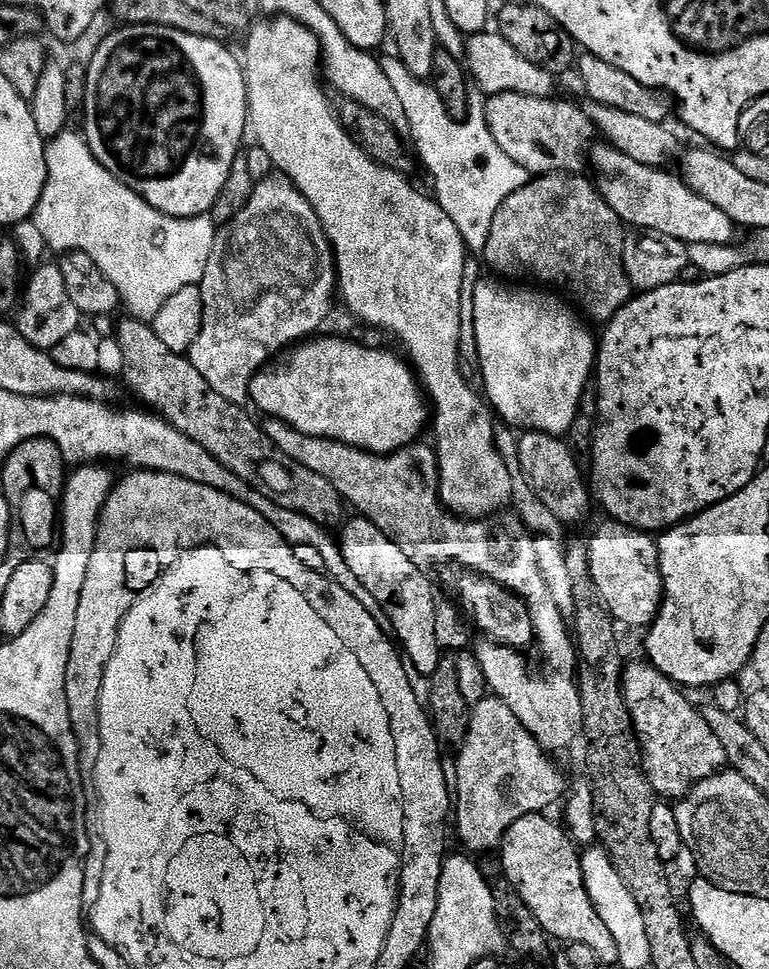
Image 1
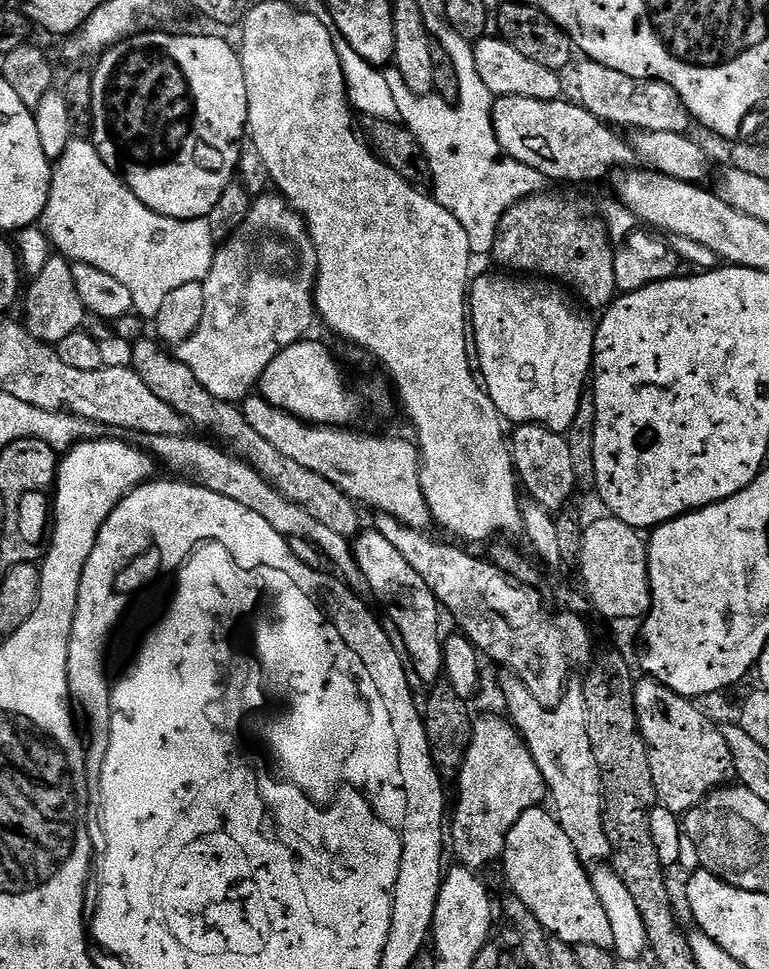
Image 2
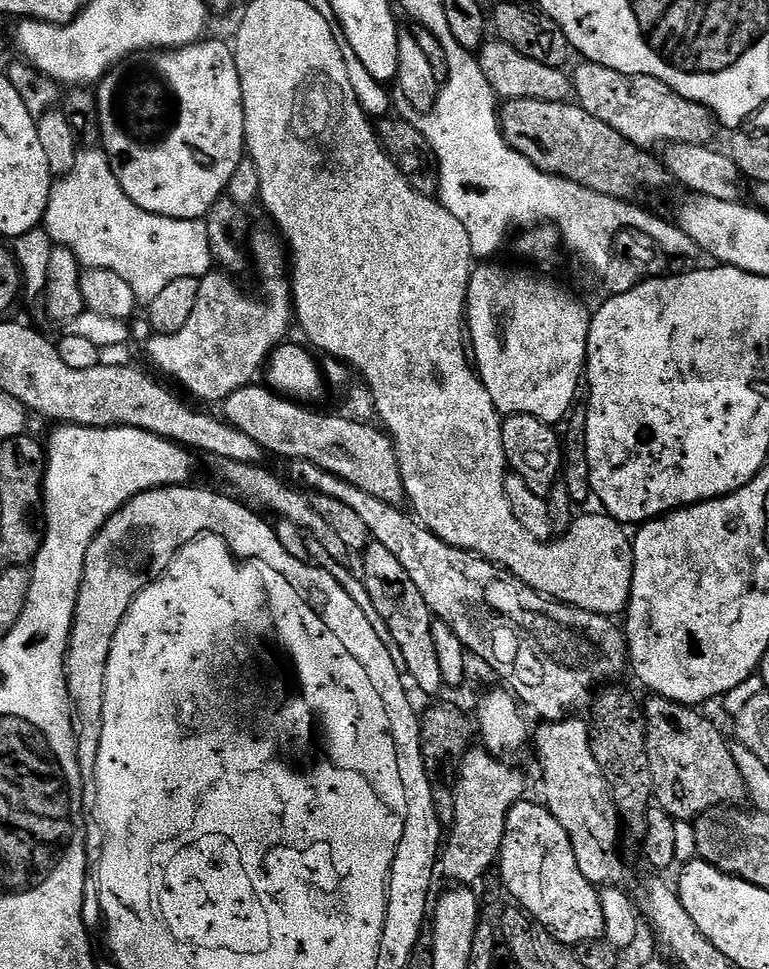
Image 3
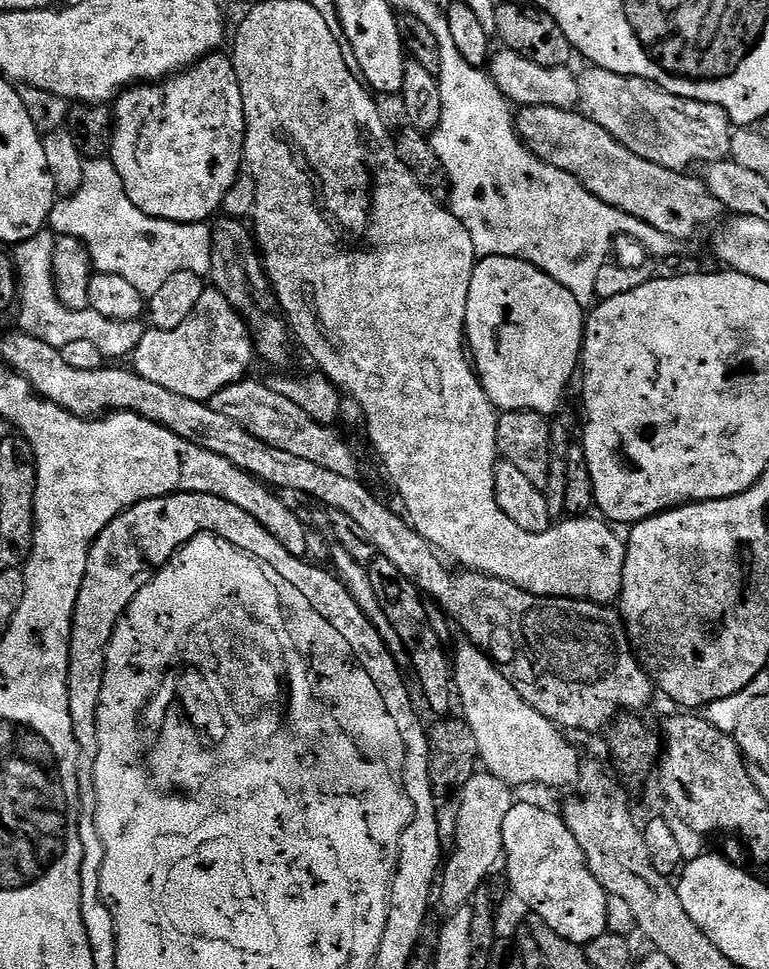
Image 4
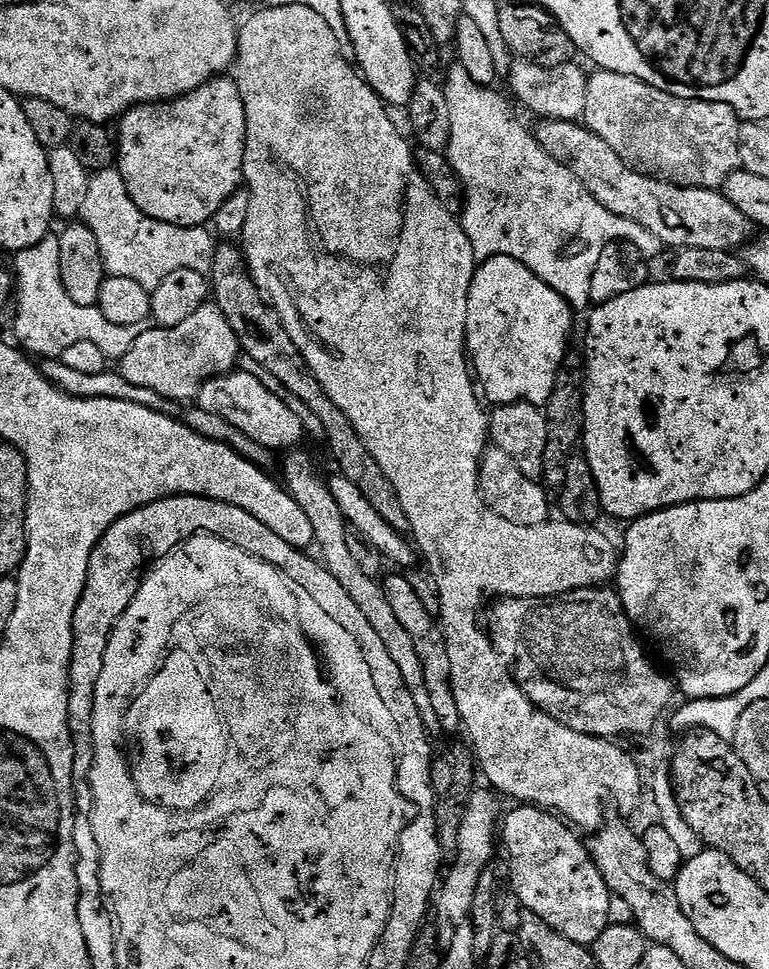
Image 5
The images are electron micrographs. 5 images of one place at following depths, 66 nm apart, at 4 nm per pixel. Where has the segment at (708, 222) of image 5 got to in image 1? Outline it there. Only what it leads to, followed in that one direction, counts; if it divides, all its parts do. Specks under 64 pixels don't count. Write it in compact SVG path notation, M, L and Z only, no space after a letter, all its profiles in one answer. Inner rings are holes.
M503 92L487 97L484 105L484 117L494 142L530 174L579 173L583 164L585 167L586 153L597 139L597 128L579 103L556 99Z

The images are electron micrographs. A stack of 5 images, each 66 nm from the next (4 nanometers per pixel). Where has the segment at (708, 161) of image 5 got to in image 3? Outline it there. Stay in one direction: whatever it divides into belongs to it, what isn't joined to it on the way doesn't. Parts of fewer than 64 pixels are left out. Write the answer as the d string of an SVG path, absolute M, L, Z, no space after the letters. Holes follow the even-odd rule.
M580 62L571 73L575 99L598 122L606 122L622 138L645 150L656 150L659 144L711 145L718 121L708 109L682 98L670 86L653 76L631 76L610 70L601 64Z

